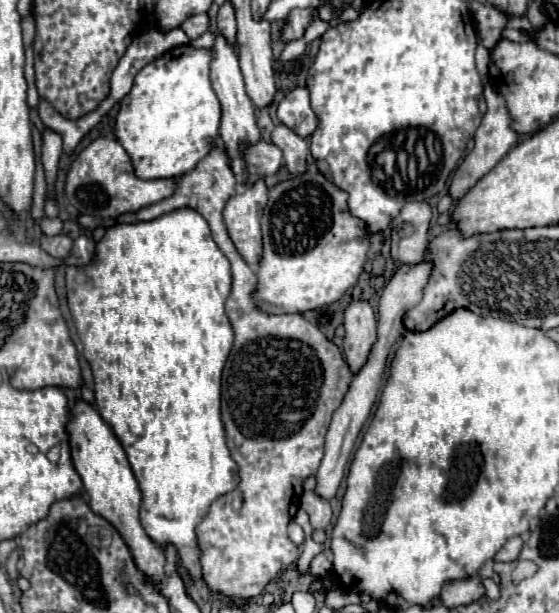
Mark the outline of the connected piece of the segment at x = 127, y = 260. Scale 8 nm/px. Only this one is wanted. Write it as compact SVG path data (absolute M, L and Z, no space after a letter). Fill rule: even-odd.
M178 208L168 214L162 214L156 220L150 222L136 222L136 224L116 224L106 230L100 242L96 242L96 250L92 260L86 266L80 268L66 268L66 292L68 292L68 306L78 330L78 336L84 346L84 358L88 360L92 374L94 374L94 394L96 394L96 408L104 422L112 428L114 436L122 444L128 462L132 466L132 472L138 480L140 492L142 492L142 508L140 508L140 518L146 534L154 542L172 542L178 548L178 554L182 558L184 568L192 574L192 578L200 578L200 548L196 542L196 524L206 516L210 504L220 498L222 494L230 492L236 488L239 482L238 466L230 458L228 446L226 446L226 436L224 436L224 426L220 420L220 376L224 362L230 354L234 332L232 326L226 318L224 312L224 302L230 294L232 286L232 276L230 276L230 262L228 258L220 252L216 242L212 240L210 228L206 220L194 210L194 208Z

